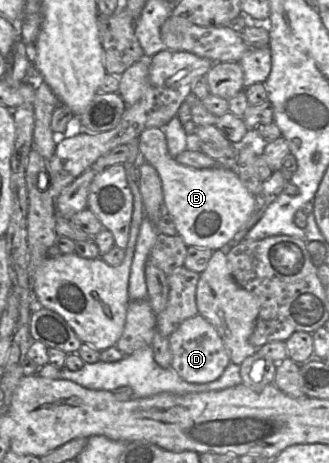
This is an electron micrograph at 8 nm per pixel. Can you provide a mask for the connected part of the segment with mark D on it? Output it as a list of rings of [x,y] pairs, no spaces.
[[[197,314],[182,321],[168,336],[171,368],[186,382],[204,384],[217,380],[229,365],[228,351],[215,327]]]

